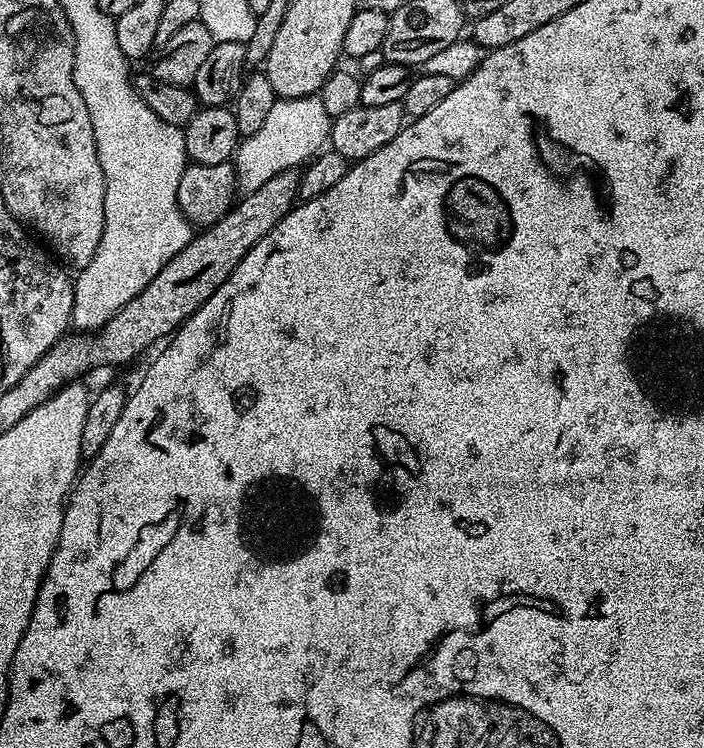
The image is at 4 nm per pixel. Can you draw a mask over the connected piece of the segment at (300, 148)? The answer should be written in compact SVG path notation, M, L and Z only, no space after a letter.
M319 95L277 99L266 123L255 134L243 137L236 149L234 167L239 191L244 194L253 192L258 190L258 186L270 182L274 174L307 164L329 143L331 131L332 120L326 114Z

